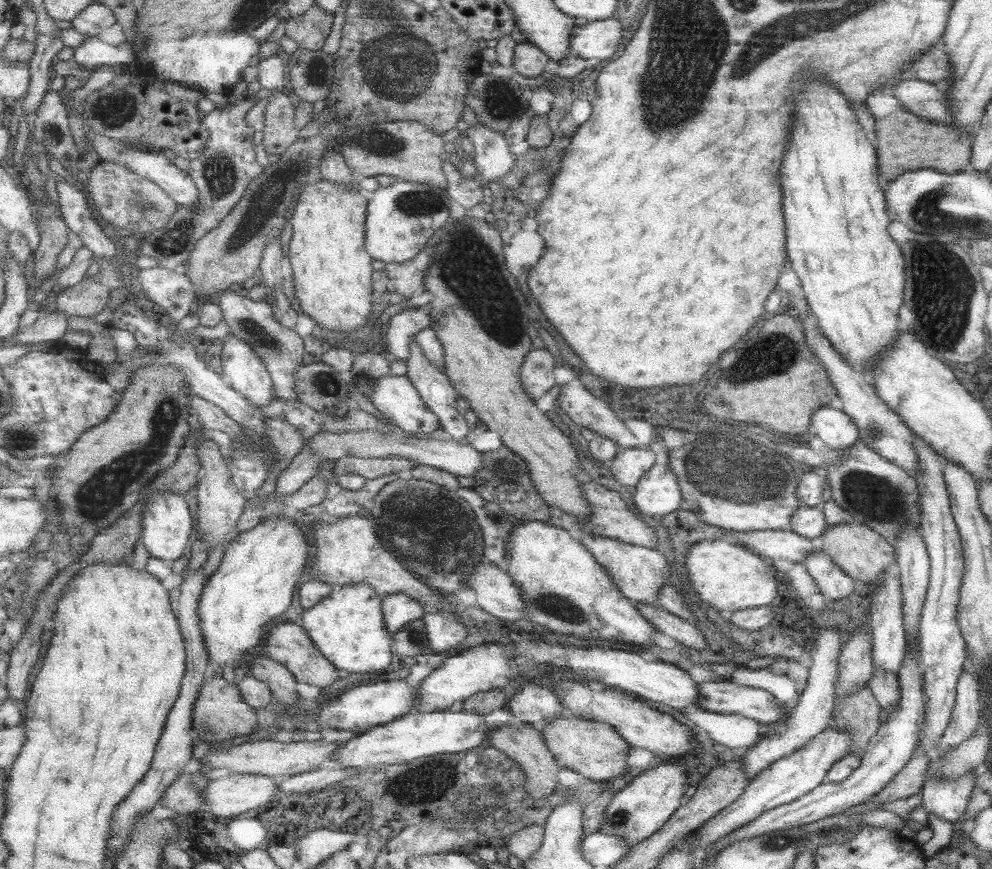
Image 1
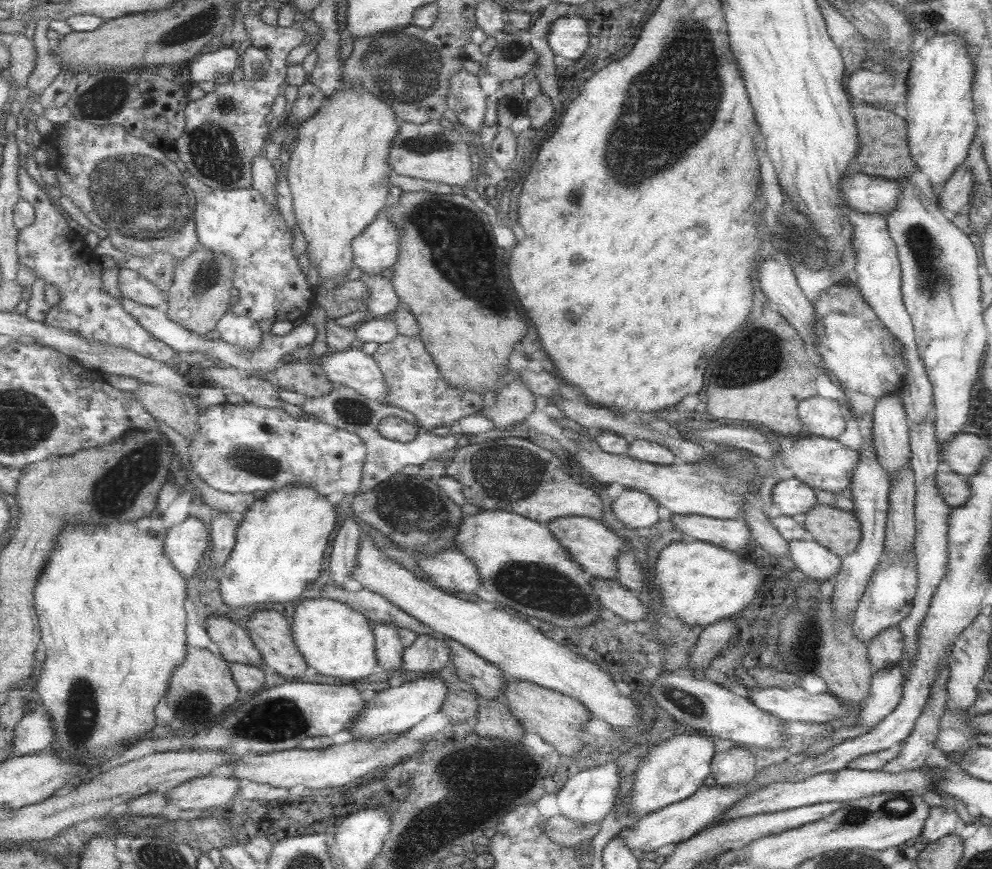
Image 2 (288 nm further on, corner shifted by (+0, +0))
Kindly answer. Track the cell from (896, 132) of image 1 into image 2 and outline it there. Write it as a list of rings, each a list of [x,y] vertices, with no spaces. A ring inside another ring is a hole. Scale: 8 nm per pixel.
[[[851,102],[851,112],[855,118],[855,128],[857,128],[857,154],[851,160],[851,168],[855,172],[873,176],[873,178],[887,178],[887,180],[899,180],[905,176],[911,176],[917,168],[915,162],[909,158],[907,152],[907,138],[905,138],[905,126],[907,122],[895,116],[889,110],[881,110],[869,104],[857,104]]]

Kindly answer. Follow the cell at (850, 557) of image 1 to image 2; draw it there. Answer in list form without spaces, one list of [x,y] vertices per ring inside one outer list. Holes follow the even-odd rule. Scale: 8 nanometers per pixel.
[[[815,504],[799,520],[807,530],[809,540],[831,550],[839,558],[855,552],[861,540],[861,526],[857,518],[835,506]]]

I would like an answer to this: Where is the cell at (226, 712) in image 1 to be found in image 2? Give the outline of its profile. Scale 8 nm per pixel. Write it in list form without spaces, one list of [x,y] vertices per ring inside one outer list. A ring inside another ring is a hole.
[[[189,646],[185,662],[179,664],[179,668],[175,668],[175,674],[171,676],[169,694],[165,700],[175,710],[181,722],[189,718],[195,724],[213,724],[223,714],[227,714],[229,706],[237,704],[237,698],[243,698],[231,674],[233,670],[229,668],[229,660],[205,650],[205,646],[201,648]]]

